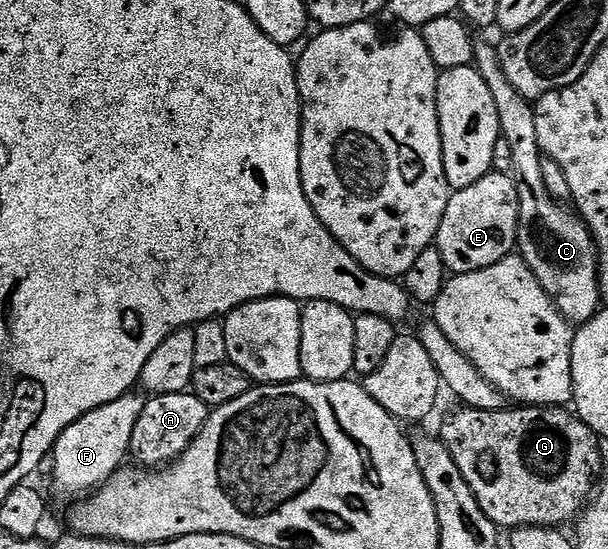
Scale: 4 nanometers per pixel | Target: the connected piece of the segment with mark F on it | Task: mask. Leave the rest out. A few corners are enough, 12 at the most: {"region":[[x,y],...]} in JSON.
{"region":[[148,401],[88,411],[50,453],[52,494],[72,504],[123,465]]}

